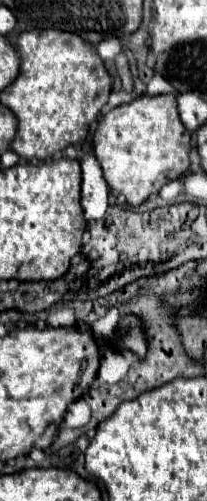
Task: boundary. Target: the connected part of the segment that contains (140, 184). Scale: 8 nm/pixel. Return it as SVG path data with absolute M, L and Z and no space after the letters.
M168 93L168 95L140 95L134 101L110 109L96 133L94 133L94 155L100 161L102 169L104 169L104 179L108 183L108 187L112 191L118 191L120 195L126 197L128 205L142 205L150 195L156 195L162 185L166 185L168 181L180 179L188 167L190 167L190 133L182 127L182 121L178 119L178 107L176 107L176 95Z

